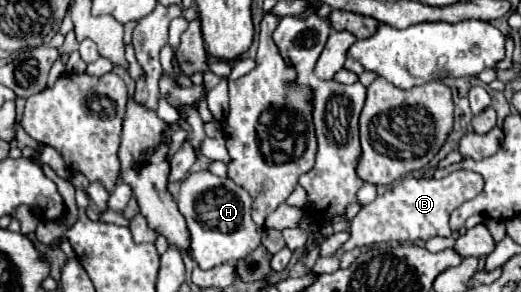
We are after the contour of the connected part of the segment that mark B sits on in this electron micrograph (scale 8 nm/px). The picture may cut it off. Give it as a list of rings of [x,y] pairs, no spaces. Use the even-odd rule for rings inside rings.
[[[470,170],[452,172],[440,180],[436,178],[414,178],[406,176],[392,190],[376,196],[374,202],[362,206],[350,226],[350,240],[340,248],[340,252],[362,248],[378,242],[416,242],[428,240],[434,236],[450,236],[448,218],[454,208],[462,202],[480,194],[484,180],[480,174]]]

